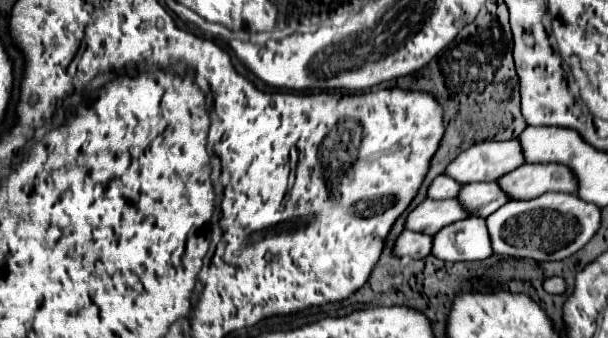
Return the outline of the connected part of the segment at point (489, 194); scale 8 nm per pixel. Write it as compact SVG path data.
M479 182L479 184L467 184L459 192L459 202L473 214L487 218L495 210L499 210L503 204L507 204L511 198L499 188L497 182Z

